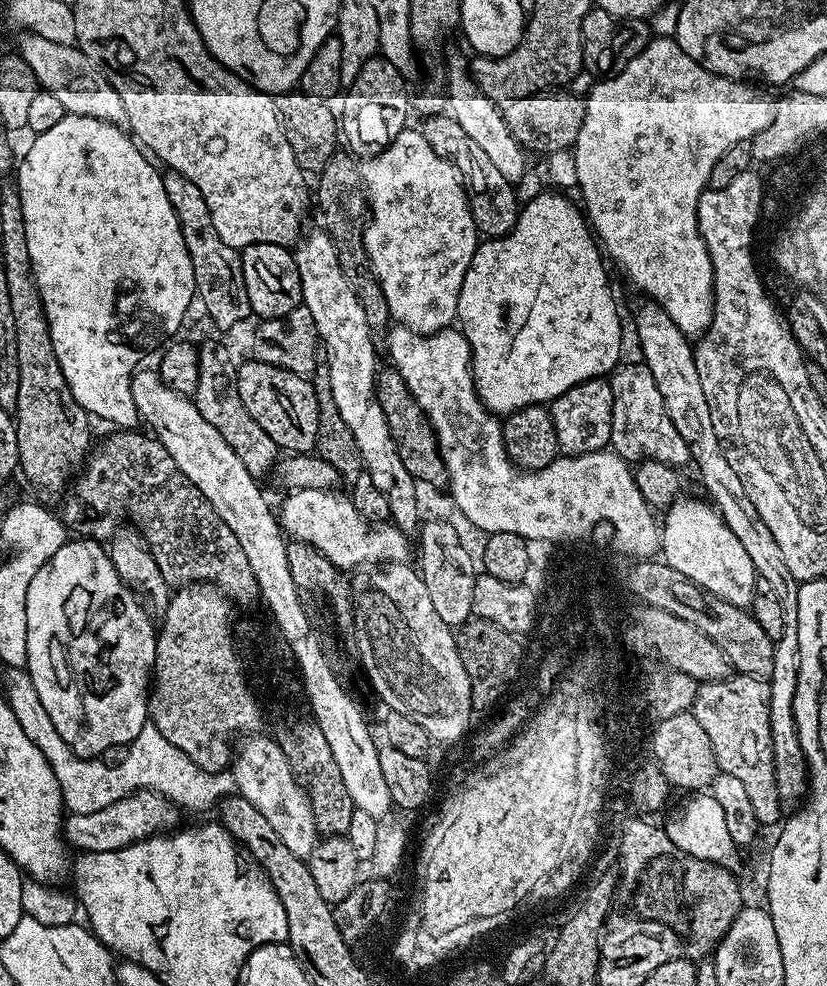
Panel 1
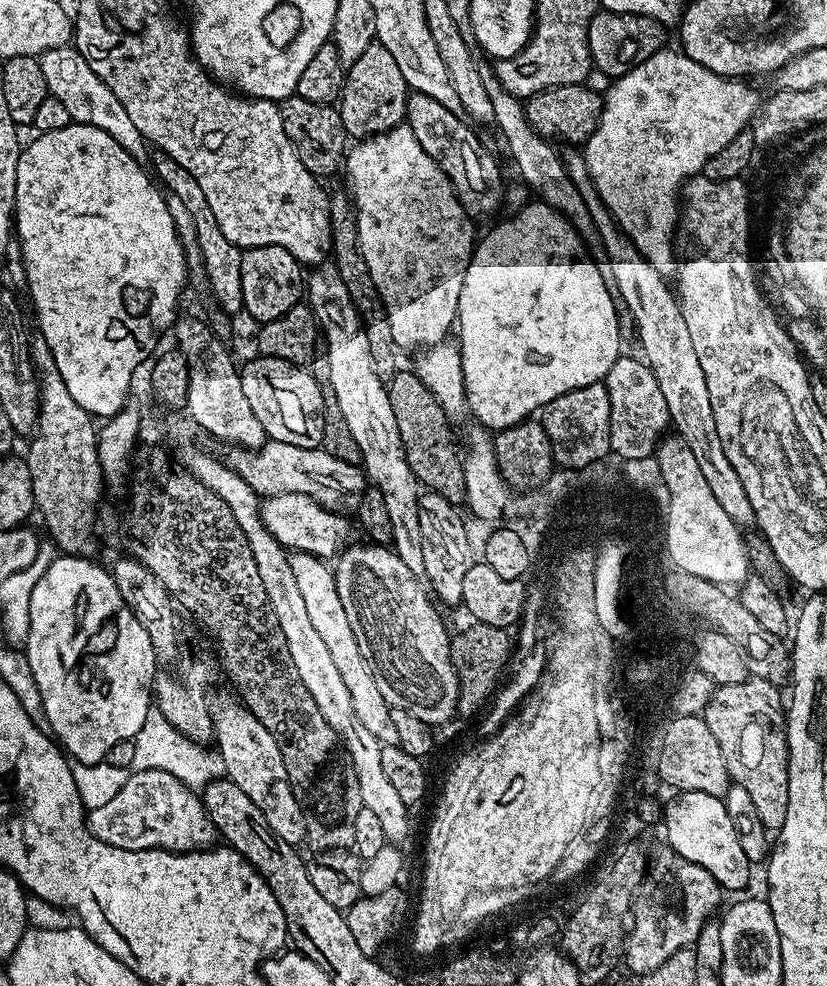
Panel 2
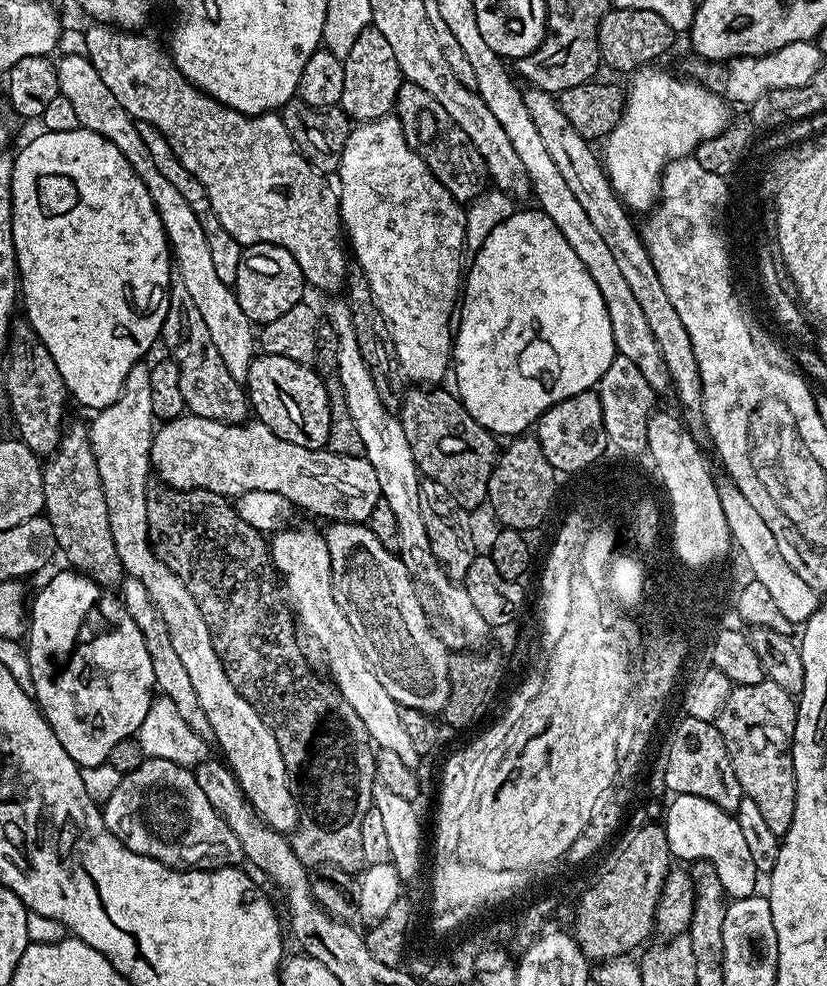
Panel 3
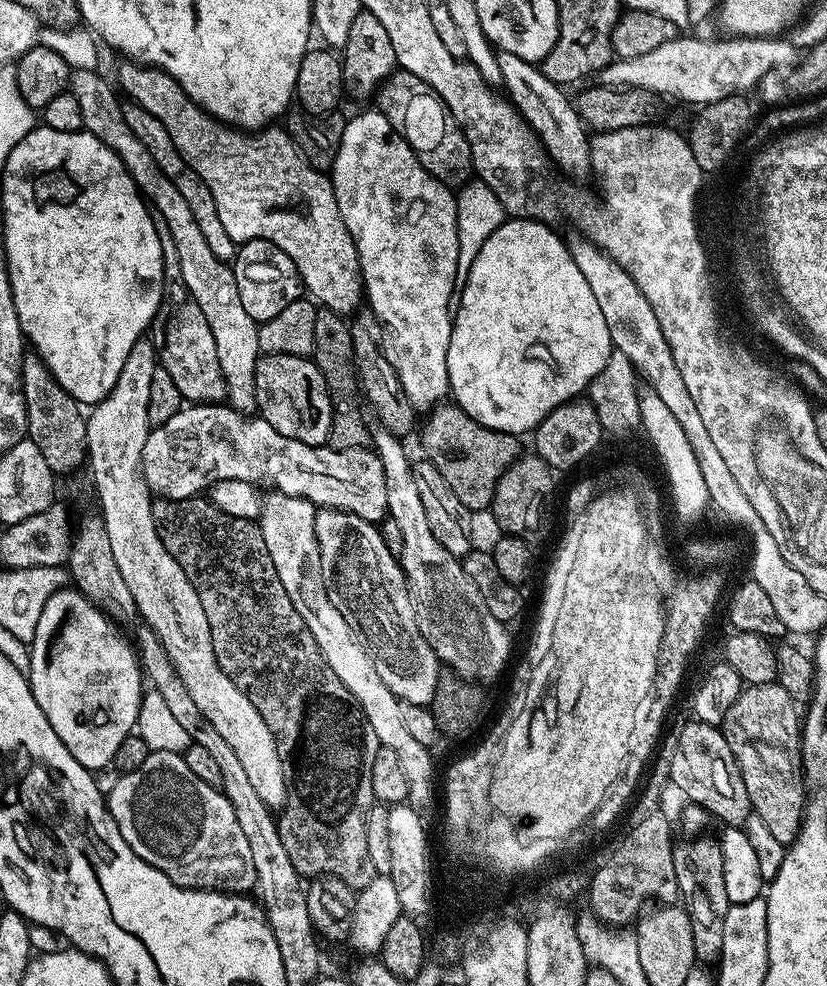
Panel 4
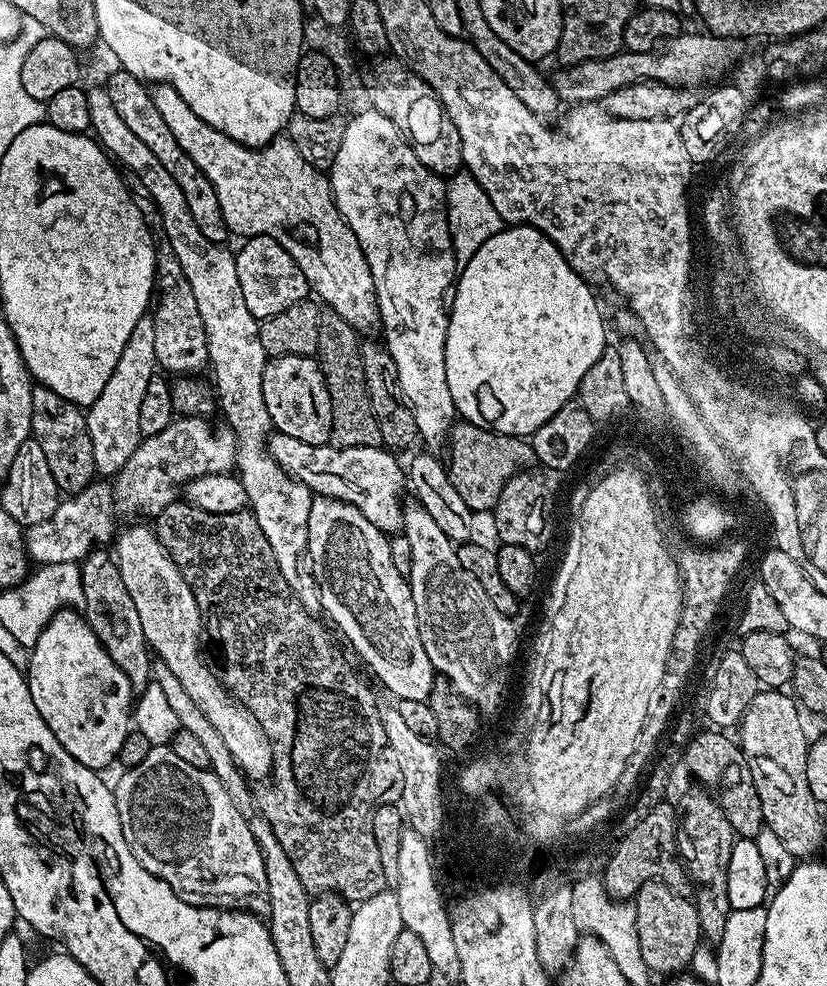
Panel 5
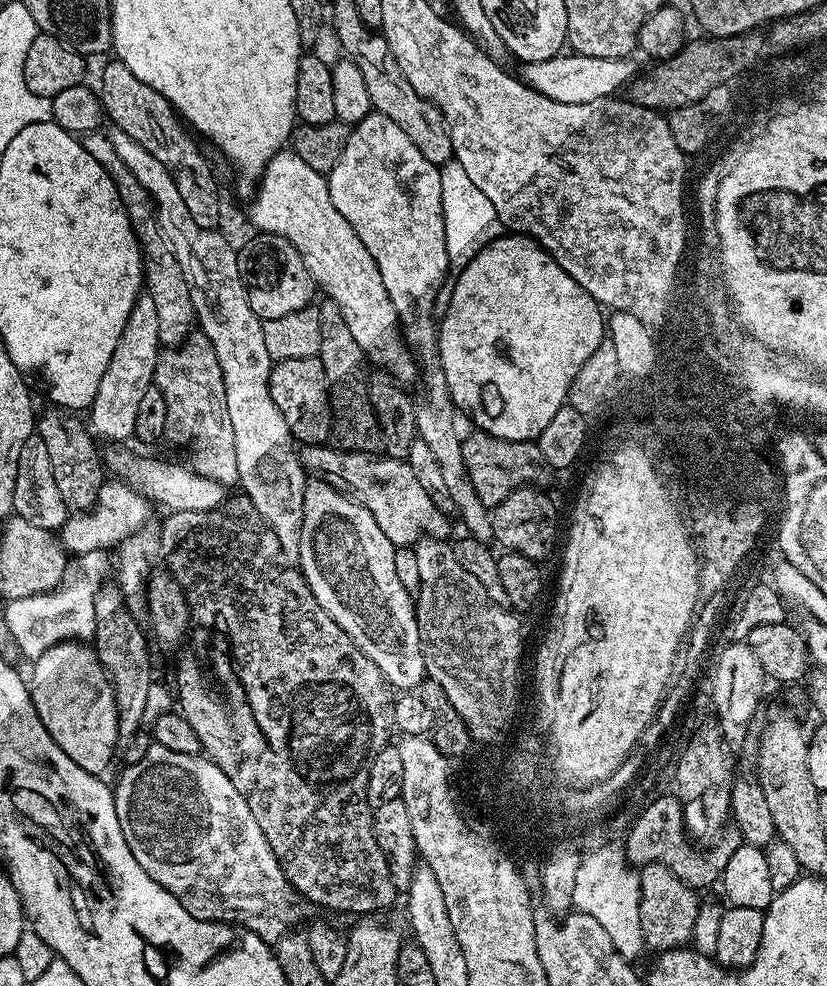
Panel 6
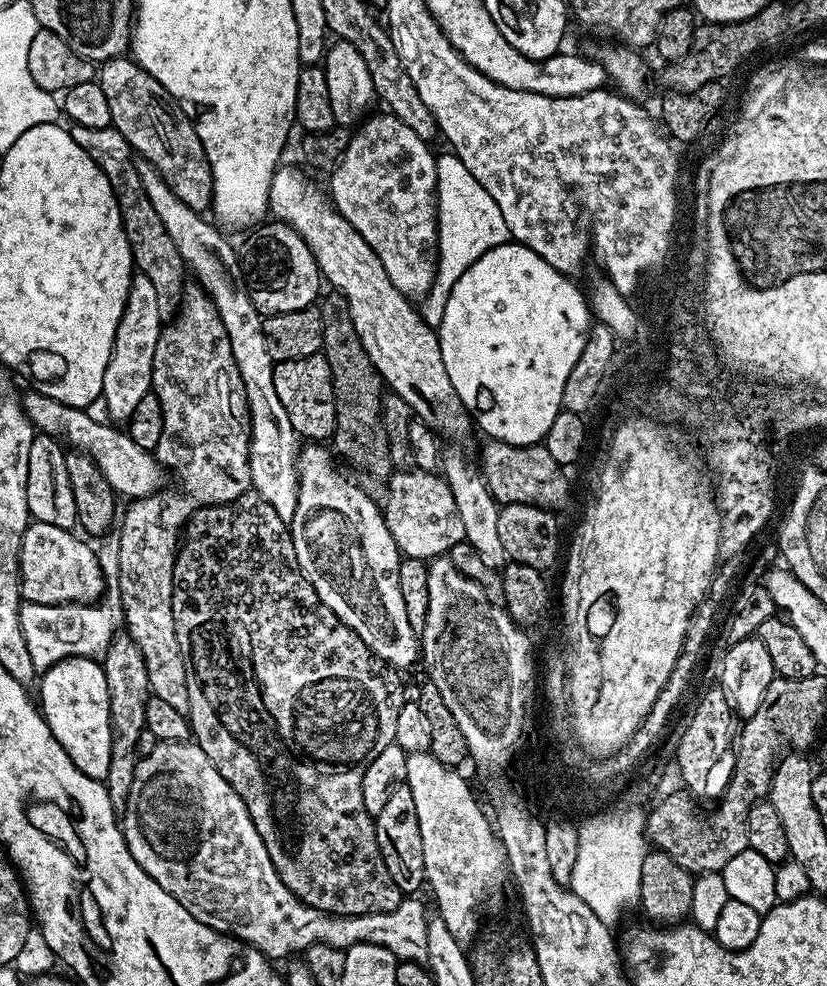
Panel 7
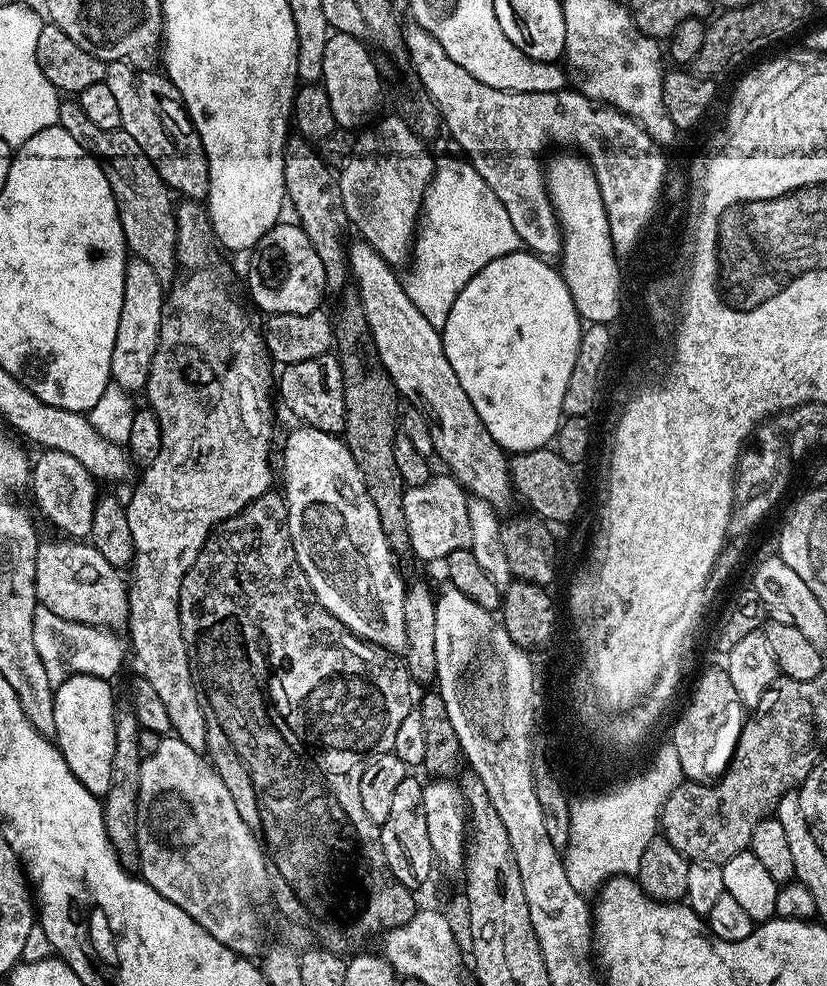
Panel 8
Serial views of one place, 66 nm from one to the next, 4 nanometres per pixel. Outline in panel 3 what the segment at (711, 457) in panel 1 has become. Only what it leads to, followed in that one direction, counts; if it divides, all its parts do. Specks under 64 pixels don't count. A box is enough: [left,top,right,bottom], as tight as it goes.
[523,86,704,425]

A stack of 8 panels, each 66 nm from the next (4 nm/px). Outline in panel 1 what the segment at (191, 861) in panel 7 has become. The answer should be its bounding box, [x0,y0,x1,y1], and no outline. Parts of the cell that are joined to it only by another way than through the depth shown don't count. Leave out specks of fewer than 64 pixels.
[62,789,179,852]

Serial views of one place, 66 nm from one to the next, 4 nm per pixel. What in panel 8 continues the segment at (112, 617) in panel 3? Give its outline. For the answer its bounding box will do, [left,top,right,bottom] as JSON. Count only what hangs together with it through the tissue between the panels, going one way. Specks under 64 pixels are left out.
[54,676,114,798]

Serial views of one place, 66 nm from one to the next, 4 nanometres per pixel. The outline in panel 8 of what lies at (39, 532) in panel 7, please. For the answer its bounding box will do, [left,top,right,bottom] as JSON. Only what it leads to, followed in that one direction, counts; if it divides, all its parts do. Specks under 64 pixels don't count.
[34,538,128,630]

